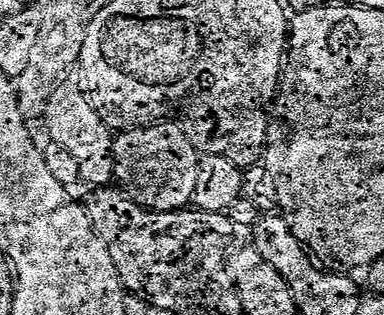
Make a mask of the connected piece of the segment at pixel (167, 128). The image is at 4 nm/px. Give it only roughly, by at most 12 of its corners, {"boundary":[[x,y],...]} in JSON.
{"boundary":[[174,120],[119,133],[117,181],[156,213],[185,211],[204,178]]}

